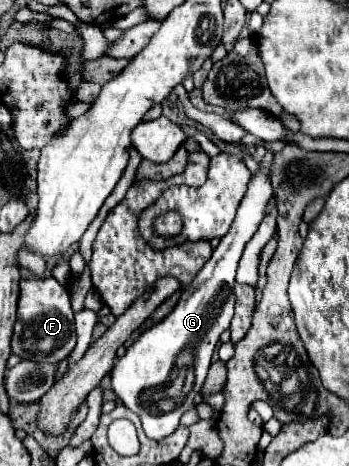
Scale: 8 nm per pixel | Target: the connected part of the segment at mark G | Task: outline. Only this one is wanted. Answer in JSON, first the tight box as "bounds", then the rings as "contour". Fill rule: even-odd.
{"bounds":[111,170,273,440],"contour":[[[257,170],[251,176],[249,188],[239,204],[237,216],[231,224],[231,230],[221,238],[219,246],[213,250],[213,256],[209,258],[209,262],[205,262],[205,266],[199,270],[199,274],[193,278],[193,282],[187,286],[187,290],[183,290],[173,312],[169,316],[165,316],[159,324],[145,330],[127,348],[125,356],[119,358],[111,370],[111,384],[113,384],[115,394],[123,400],[123,404],[129,410],[133,410],[141,418],[145,434],[153,440],[161,440],[161,438],[173,434],[173,430],[177,430],[177,426],[179,426],[181,414],[185,414],[187,410],[191,410],[195,406],[193,398],[201,392],[207,370],[211,366],[211,356],[213,356],[215,344],[217,344],[221,332],[225,328],[229,328],[231,318],[233,318],[235,270],[237,270],[239,258],[241,258],[247,242],[257,232],[271,198],[273,198],[271,174],[263,174],[261,170]],[[185,348],[189,348],[189,352],[193,354],[193,368],[195,368],[195,384],[193,384],[191,392],[185,396],[183,404],[179,408],[171,410],[169,414],[151,414],[151,398],[139,398],[139,396],[145,390],[163,386],[169,380],[169,374],[175,368],[175,362]]]}

